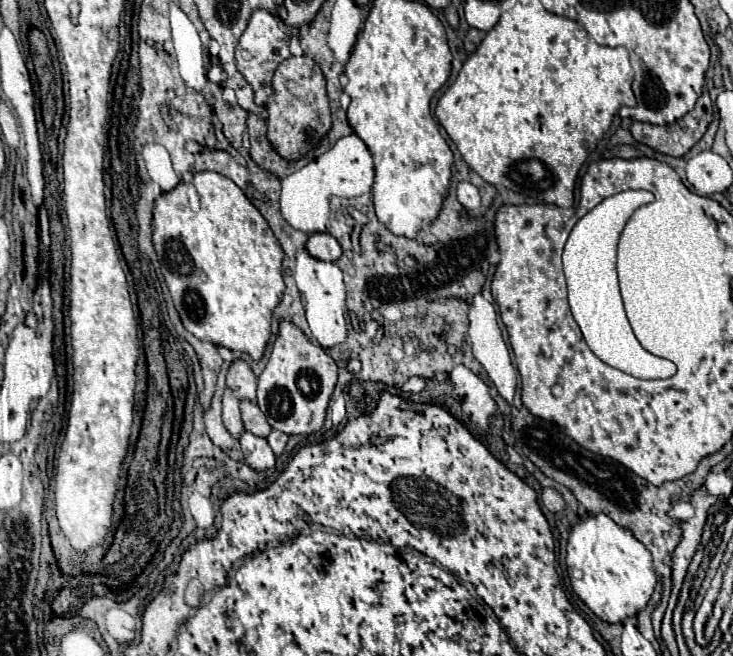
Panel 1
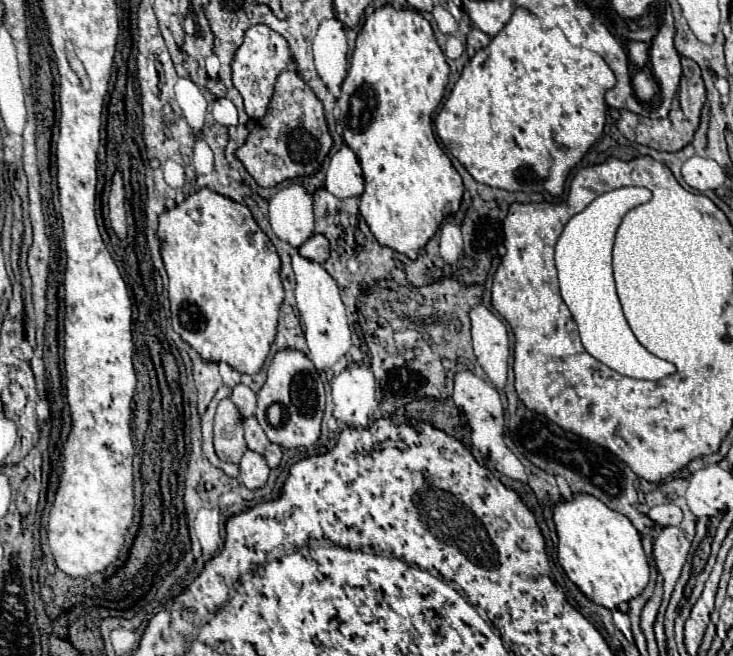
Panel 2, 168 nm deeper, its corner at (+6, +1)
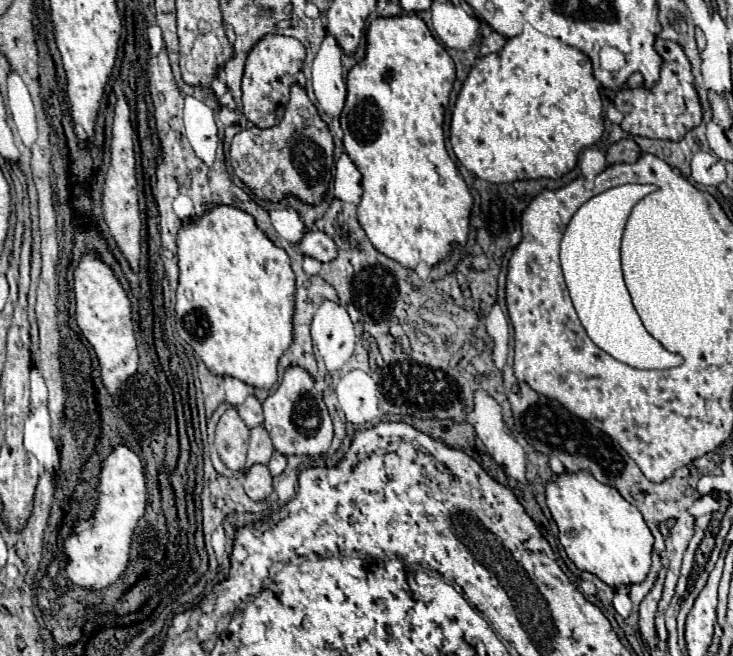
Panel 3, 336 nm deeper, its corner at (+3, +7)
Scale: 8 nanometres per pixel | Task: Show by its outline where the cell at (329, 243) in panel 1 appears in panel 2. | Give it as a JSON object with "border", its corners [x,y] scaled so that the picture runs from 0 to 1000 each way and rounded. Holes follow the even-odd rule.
{"border":[[[427,357],[416,372],[408,375],[408,387],[413,393],[441,402],[449,393],[449,366],[441,357]]]}

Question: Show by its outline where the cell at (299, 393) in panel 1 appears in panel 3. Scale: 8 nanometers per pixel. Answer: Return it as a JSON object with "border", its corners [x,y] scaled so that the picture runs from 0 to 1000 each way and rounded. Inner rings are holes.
{"border":[[[393,561],[379,595],[363,607],[360,652],[366,655],[377,689],[387,695],[445,692],[453,674],[453,640],[437,604],[428,604],[428,579],[412,561]]]}

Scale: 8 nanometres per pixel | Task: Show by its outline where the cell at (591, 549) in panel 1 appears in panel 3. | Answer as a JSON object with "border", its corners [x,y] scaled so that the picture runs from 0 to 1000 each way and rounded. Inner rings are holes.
{"border":[[[799,716],[767,720],[745,735],[745,768],[775,851],[791,869],[808,872],[835,896],[843,896],[843,890],[870,890],[881,881],[892,817],[870,774],[854,765],[838,741],[816,735]]]}

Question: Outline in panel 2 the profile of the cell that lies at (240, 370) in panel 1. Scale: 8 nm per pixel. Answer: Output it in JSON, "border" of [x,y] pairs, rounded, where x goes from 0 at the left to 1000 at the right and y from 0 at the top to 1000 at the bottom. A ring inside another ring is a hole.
{"border":[[[321,585],[315,591],[315,613],[323,619],[323,625],[329,628],[332,637],[340,637],[348,631],[348,598],[334,588],[334,585]]]}

